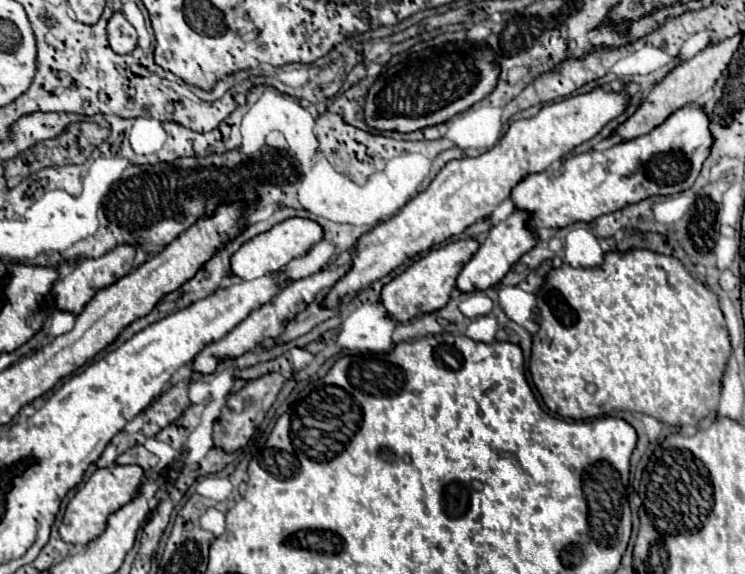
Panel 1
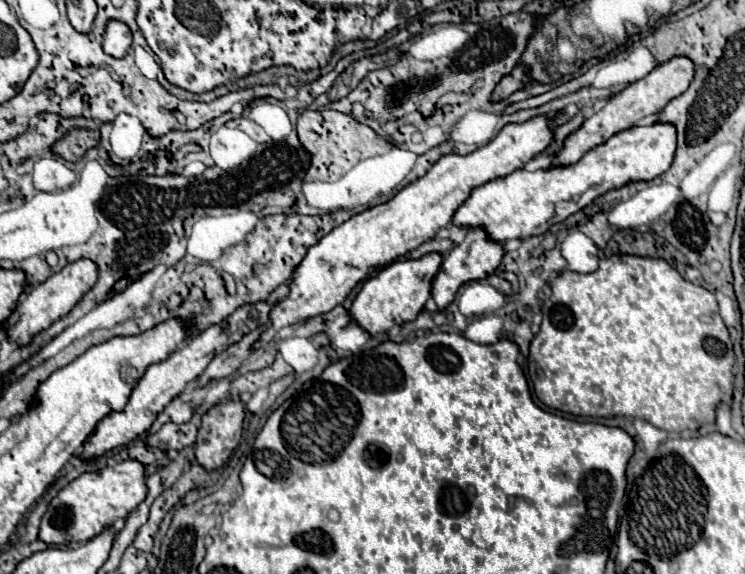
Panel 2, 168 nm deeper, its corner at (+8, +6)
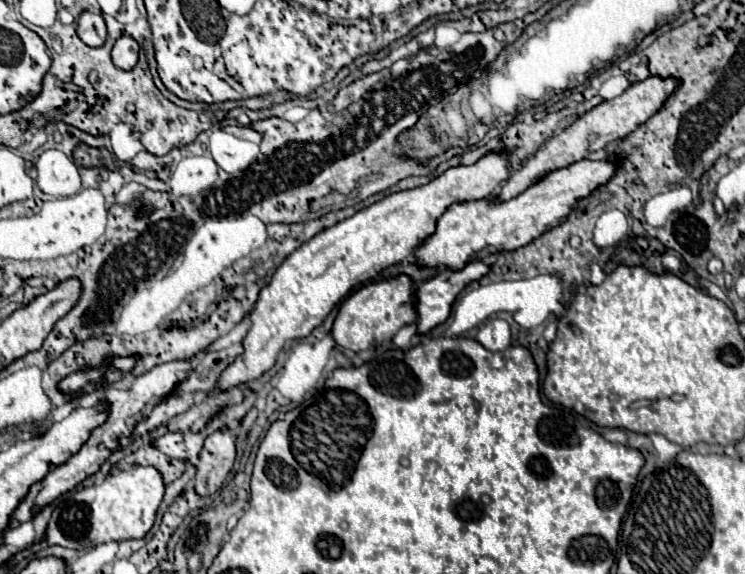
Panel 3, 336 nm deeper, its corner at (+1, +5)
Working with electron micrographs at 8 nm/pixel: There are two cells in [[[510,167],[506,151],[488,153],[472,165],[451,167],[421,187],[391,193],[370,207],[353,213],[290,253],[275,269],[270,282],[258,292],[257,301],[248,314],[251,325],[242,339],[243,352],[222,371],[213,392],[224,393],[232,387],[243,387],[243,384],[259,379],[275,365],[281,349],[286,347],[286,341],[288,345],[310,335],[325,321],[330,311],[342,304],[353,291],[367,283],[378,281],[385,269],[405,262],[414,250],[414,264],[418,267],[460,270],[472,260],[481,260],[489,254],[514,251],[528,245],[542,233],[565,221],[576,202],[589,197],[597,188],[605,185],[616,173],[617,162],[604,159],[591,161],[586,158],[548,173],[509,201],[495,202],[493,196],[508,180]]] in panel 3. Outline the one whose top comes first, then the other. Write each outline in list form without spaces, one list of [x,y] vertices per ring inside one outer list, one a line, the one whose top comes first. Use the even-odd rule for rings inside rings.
[[[506,151],[488,153],[472,165],[451,167],[421,187],[391,193],[370,207],[353,213],[352,216],[339,221],[333,227],[328,227],[316,234],[296,251],[290,253],[275,269],[270,282],[267,282],[258,292],[257,301],[248,314],[251,325],[242,339],[243,352],[222,371],[213,392],[224,393],[232,387],[243,387],[243,384],[253,383],[254,380],[259,379],[263,373],[275,365],[281,349],[286,347],[284,345],[286,341],[288,345],[296,339],[307,337],[325,321],[330,311],[342,304],[353,291],[367,283],[378,281],[385,269],[405,262],[410,257],[410,253],[416,250],[426,237],[432,236],[438,218],[450,205],[493,198],[499,192],[501,185],[508,180],[510,167]]]
[[[580,160],[572,165],[556,169],[546,175],[546,177],[537,181],[523,193],[517,195],[509,201],[495,202],[493,198],[480,199],[465,203],[456,203],[450,205],[445,213],[438,218],[436,229],[432,236],[426,237],[415,250],[416,259],[414,264],[424,268],[446,268],[450,270],[460,270],[472,260],[481,260],[488,257],[489,254],[509,252],[524,247],[546,233],[551,228],[556,227],[569,217],[576,202],[593,194],[601,185],[614,176],[617,169],[617,162],[607,160]]]

